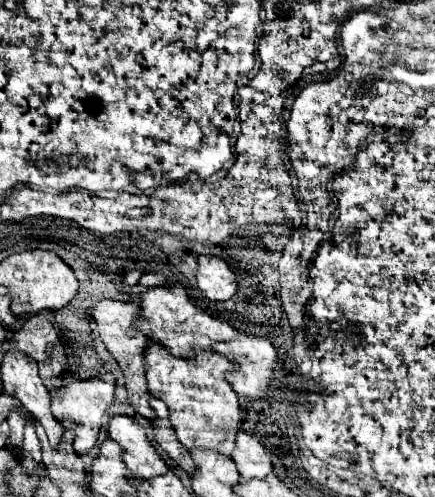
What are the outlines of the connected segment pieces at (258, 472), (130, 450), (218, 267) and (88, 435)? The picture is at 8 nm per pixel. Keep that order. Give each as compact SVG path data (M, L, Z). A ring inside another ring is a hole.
M238 431L236 447L230 453L230 457L236 463L238 473L244 481L264 479L268 473L274 471L270 463L270 453L266 451L266 447L246 431Z
M114 415L108 423L108 435L124 449L122 461L128 471L140 477L156 477L168 471L156 449L146 439L144 429L136 419L126 415Z
M198 257L198 271L196 271L198 289L210 301L228 301L238 291L238 281L234 271L228 263L220 257Z
M90 377L84 381L62 383L62 385L58 385L58 381L48 381L48 389L50 389L50 397L52 397L52 403L50 403L52 415L62 423L64 429L72 429L76 433L74 451L80 455L90 453L90 449L98 441L102 413L106 413L106 409L110 407L110 403L114 399L114 383L102 381L98 377Z

